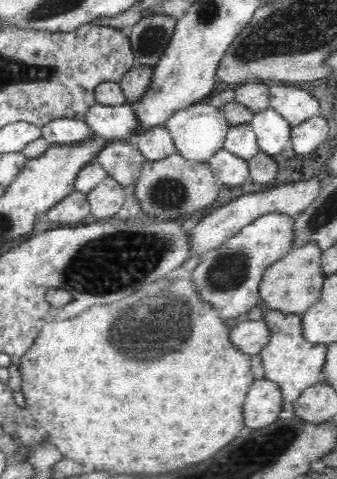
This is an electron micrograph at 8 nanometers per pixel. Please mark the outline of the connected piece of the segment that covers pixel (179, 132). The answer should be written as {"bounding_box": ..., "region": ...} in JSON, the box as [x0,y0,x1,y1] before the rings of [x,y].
{"bounding_box":[164,102,231,162],"region":[[[203,102],[202,104],[182,108],[174,112],[169,120],[165,122],[164,126],[169,130],[169,134],[175,143],[178,154],[186,158],[186,160],[208,162],[210,158],[214,157],[216,152],[223,149],[231,124],[225,120],[224,114],[221,112],[220,108],[211,106],[208,102]]]}

